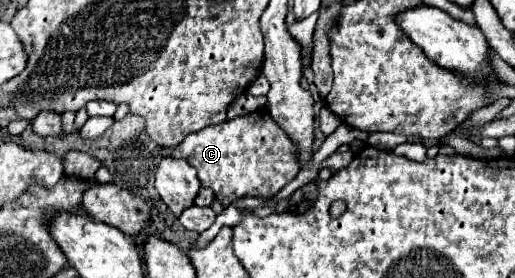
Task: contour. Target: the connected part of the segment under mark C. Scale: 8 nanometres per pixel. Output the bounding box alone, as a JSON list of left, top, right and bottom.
[170,109,300,207]

